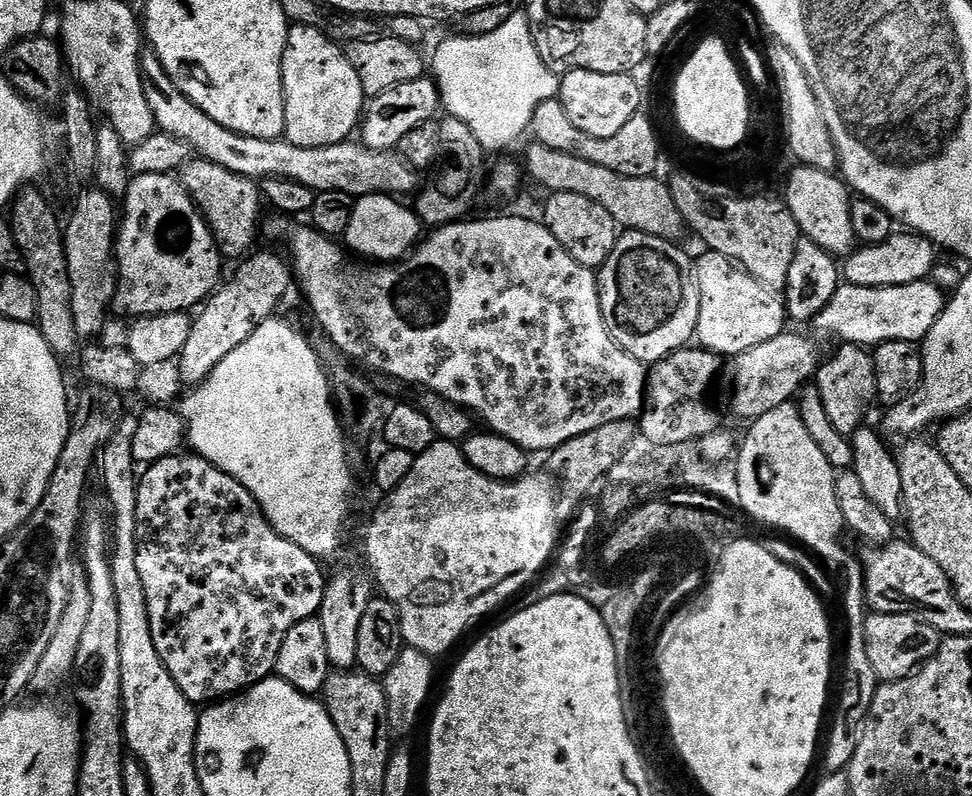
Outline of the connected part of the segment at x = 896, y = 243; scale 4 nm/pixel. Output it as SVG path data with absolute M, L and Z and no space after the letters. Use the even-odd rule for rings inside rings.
M900 230L881 244L857 247L843 261L842 276L847 283L854 286L906 286L910 282L927 280L933 275L938 264L936 252L938 253L937 245L931 240L911 230Z

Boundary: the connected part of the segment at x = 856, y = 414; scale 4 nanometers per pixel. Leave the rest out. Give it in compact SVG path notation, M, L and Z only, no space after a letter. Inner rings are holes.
M841 343L837 348L840 349L828 361L825 359L817 367L814 386L822 394L826 414L830 414L830 422L834 422L834 426L843 436L851 437L852 433L865 423L864 415L876 400L874 362L872 352L867 347Z

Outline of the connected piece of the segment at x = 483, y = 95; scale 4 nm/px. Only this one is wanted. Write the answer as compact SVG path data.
M520 11L513 14L512 24L504 20L493 32L442 41L432 56L431 75L440 90L440 103L443 111L452 115L445 118L444 124L442 120L443 139L447 143L449 140L460 152L461 162L470 164L474 170L480 169L484 164L484 148L488 152L498 152L510 147L523 132L525 135L531 129L534 110L538 110L542 102L557 99L561 77L550 71L546 62L542 62L531 34L527 15Z

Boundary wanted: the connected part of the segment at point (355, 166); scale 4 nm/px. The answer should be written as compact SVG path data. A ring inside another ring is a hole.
M148 50L141 55L140 74L144 79L146 102L153 118L156 119L156 128L187 144L197 157L222 166L234 174L257 182L265 176L290 178L294 182L302 182L302 186L310 186L310 190L316 193L342 190L342 194L350 194L357 198L377 194L391 194L397 198L404 198L407 192L417 191L417 169L408 167L395 151L375 152L359 142L303 148L294 146L294 142L283 138L267 140L243 136L218 126L218 122L198 111L170 82L155 52Z

